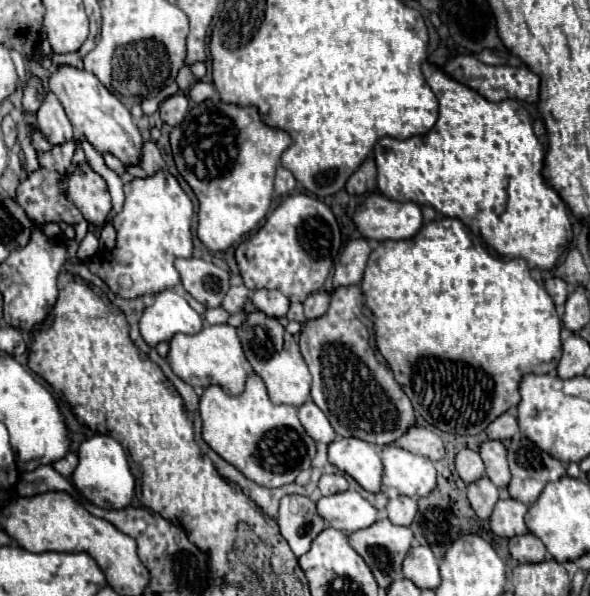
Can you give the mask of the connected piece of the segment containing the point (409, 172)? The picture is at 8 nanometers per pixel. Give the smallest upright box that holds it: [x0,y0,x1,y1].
[374,62,570,270]

